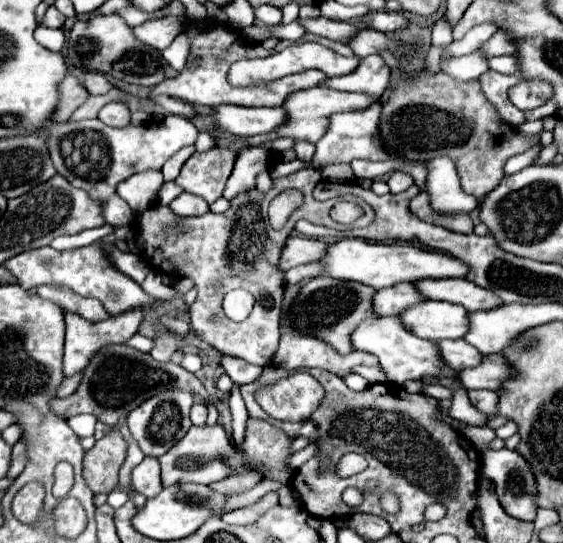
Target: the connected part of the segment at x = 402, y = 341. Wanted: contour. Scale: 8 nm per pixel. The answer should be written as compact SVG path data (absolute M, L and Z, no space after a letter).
M376 317L376 319L364 319L352 333L352 347L356 351L366 351L378 357L380 365L373 367L373 377L368 382L376 383L396 383L402 385L408 379L422 379L424 375L434 375L434 377L448 377L454 379L456 371L450 371L442 365L438 357L438 349L432 341L420 339L412 333L408 333L402 323L396 317Z

